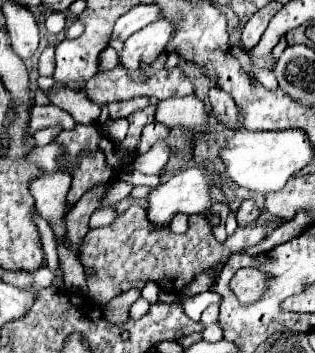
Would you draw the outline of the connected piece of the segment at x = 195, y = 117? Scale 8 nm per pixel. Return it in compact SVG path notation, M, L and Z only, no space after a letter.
M181 96L181 98L169 98L169 100L157 100L155 102L155 120L171 126L171 128L187 128L201 132L207 120L207 112L203 102L197 96Z

